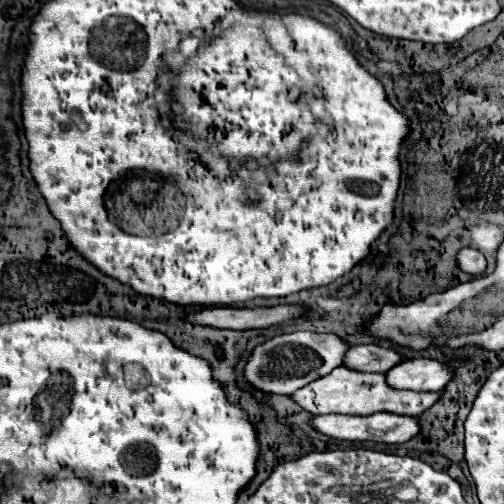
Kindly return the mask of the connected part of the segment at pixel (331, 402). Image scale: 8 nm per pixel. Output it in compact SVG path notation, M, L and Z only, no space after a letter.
M338 366L330 374L314 380L308 386L290 394L290 400L310 414L338 412L338 414L368 416L368 414L376 414L376 412L392 412L392 414L400 414L400 416L420 416L424 410L428 410L440 398L440 394L442 392L416 394L410 390L392 390L384 382L384 374L364 374L364 372L344 370L344 366Z

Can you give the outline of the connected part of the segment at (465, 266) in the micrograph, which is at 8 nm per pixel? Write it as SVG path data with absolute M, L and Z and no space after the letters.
M462 248L456 254L456 266L458 266L458 270L462 270L466 274L478 276L486 268L486 258L482 252L478 252L474 248Z

